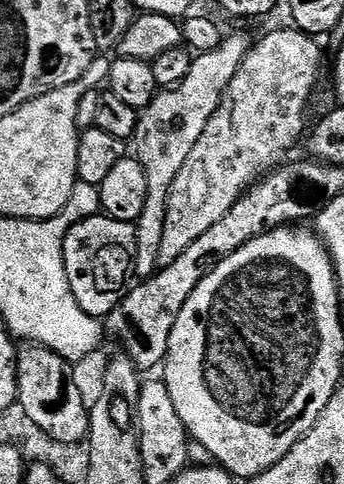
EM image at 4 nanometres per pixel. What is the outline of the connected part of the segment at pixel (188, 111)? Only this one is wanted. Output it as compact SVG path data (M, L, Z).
M246 33L223 36L215 50L199 53L191 60L188 75L184 75L178 85L172 86L171 89L162 89L154 96L152 103L148 103L148 107L139 112L132 138L132 153L140 167L144 167L144 175L148 175L148 200L144 202L144 211L140 211L140 219L134 225L132 273L135 278L152 277L160 268L160 239L164 235L166 204L172 191L172 183L176 183L176 175L180 167L184 167L188 151L192 151L196 139L200 139L204 127L208 127L208 119L212 119L216 107L220 107L222 93L228 83L232 83L236 71L240 69L240 63L248 55L251 44L252 37Z

